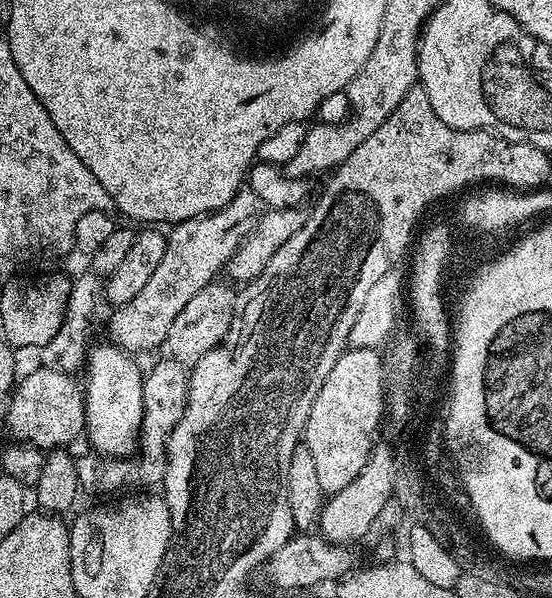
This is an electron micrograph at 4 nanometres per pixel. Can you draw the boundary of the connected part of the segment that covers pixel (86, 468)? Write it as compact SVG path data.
M215 281L205 286L200 293L180 311L176 321L168 330L165 350L170 350L174 359L162 359L150 371L147 370L142 383L144 395L144 417L142 418L139 435L139 449L133 459L111 459L96 453L81 455L77 458L77 475L79 486L86 492L110 493L132 485L157 486L166 476L166 446L170 440L172 429L180 421L186 408L186 398L190 392L190 381L187 368L178 363L193 365L212 349L222 344L222 339L228 333L234 316L235 290Z

